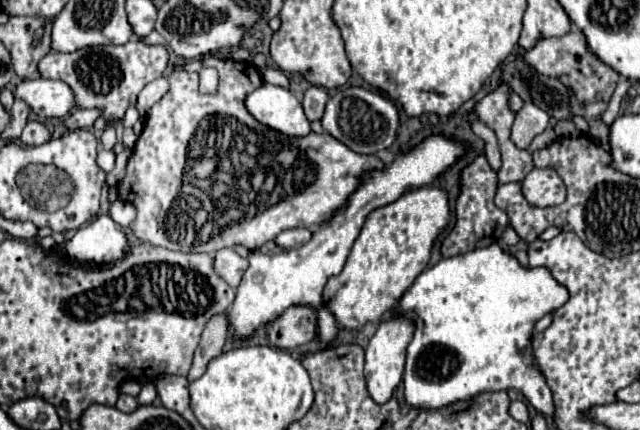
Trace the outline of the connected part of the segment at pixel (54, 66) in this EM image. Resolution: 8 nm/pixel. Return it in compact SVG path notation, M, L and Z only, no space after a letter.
M130 39L124 45L96 45L74 53L50 51L38 65L38 73L46 79L60 79L74 91L74 105L82 109L100 109L108 123L124 117L126 109L136 103L138 93L150 81L158 79L168 67L170 53L166 45L146 45Z

